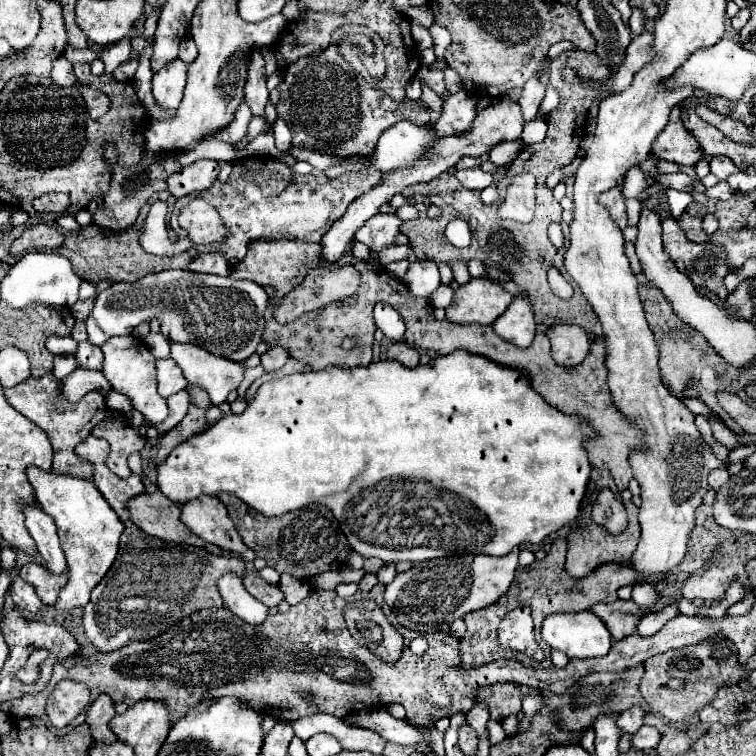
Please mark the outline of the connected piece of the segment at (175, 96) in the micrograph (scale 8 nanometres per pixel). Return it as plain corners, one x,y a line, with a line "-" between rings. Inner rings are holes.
181,59
169,63
161,71
153,75
153,97
155,103
163,109
177,109
181,99
183,99
183,89
185,89
185,79
187,79
187,63

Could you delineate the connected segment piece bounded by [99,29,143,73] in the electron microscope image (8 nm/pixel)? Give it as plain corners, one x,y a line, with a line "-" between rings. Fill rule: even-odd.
136,29
127,34
126,37
105,47
101,53
99,53
99,59
105,63
105,73
113,73
113,69
117,65
121,65
123,61
129,59
129,53
131,53
131,40
137,36
143,35
143,29

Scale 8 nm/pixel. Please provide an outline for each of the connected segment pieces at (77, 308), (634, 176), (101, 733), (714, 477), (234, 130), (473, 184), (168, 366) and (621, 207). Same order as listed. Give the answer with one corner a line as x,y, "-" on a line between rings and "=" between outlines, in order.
95,299
77,301
77,303
73,305
73,317
75,317
77,321
85,321
87,315
89,315
89,311
91,311
91,307
93,307
93,303
95,303
=
631,167
629,171
627,171
627,179
625,179
625,189
623,189
623,193
625,193
625,197
629,199
629,197
639,197
647,187
649,187
649,181
653,181
647,173
643,173
641,169
637,169
637,167
=
101,695
87,711
87,725
97,743
113,743
117,737
109,731
109,719
115,715
113,701
109,695
=
717,467
717,469
713,469
713,471
709,473
709,487
717,491
717,487
725,485
727,479
729,479
729,471
727,471
727,467
=
241,103
241,107
237,109
237,119
233,119
233,123
229,123
229,127
225,127
225,131
221,131
221,135
215,135
213,139
239,143
245,135
247,135
247,103
=
473,167
473,169
463,169
457,171
455,177
463,183
463,187
473,189
473,191
483,191
485,187
489,187
493,181
485,181
485,171
481,167
=
157,359
157,381
159,381
159,395
169,397
181,389
185,389
189,383
183,377
181,369
173,359
=
613,187
611,191
603,193
601,195
601,205
605,205
609,209
609,215
613,219
613,223
619,227
619,229
625,229
627,227
627,213
625,213
625,201
619,193
617,187

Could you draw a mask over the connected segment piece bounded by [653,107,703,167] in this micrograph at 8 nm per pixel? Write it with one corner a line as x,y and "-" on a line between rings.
675,107
669,115
667,127
653,141
653,153
659,159
667,159
677,165
693,167
703,157
703,151
701,151
699,143
693,139
693,135
689,135
689,131
685,131
679,115
681,115
681,111
679,111
679,107

